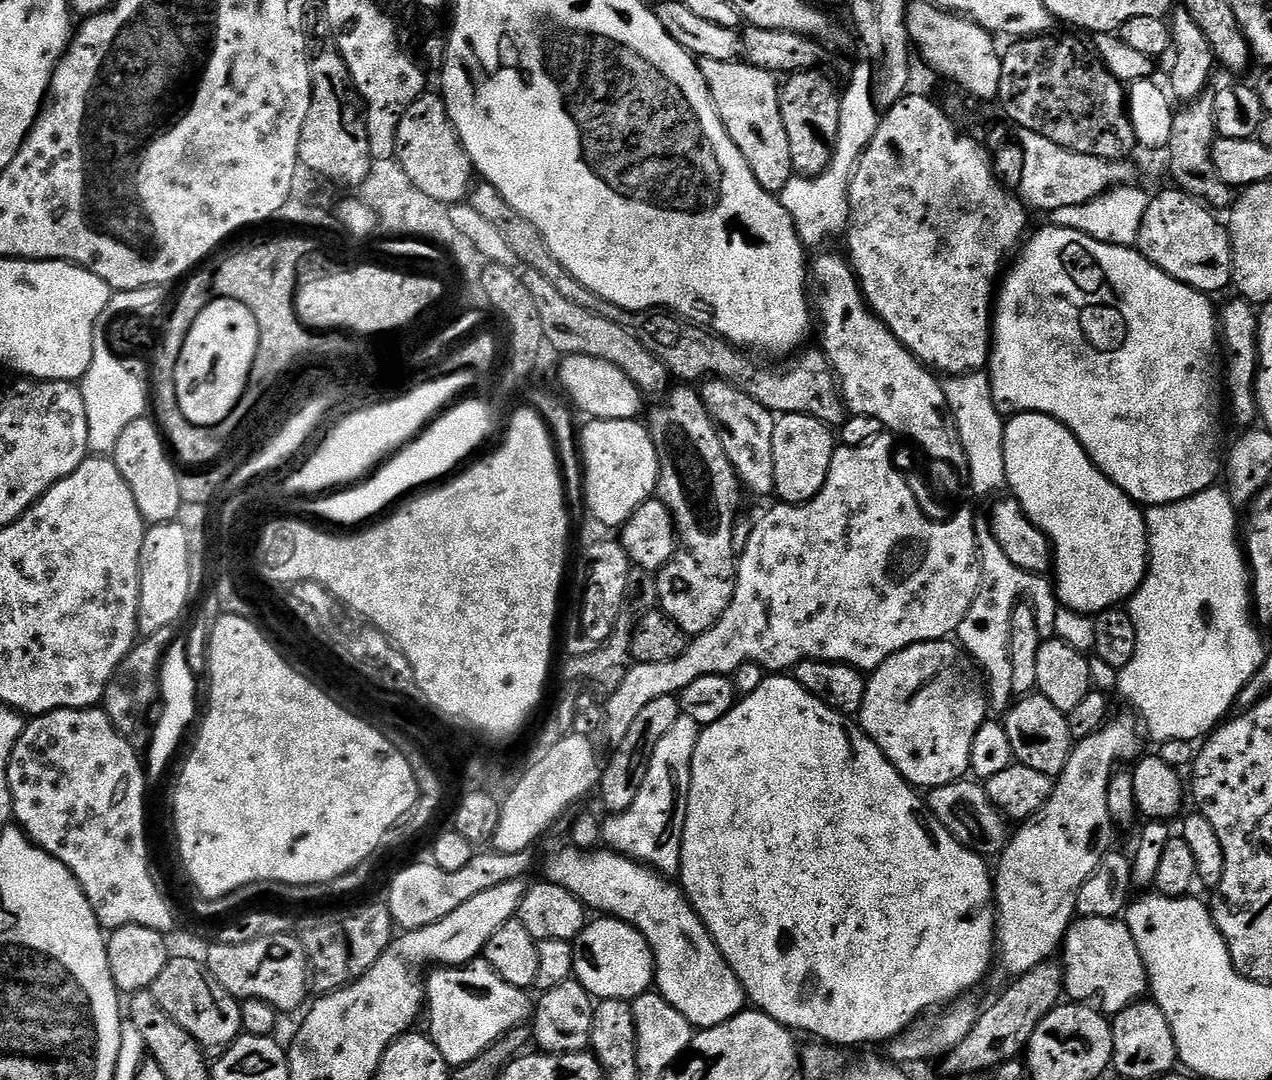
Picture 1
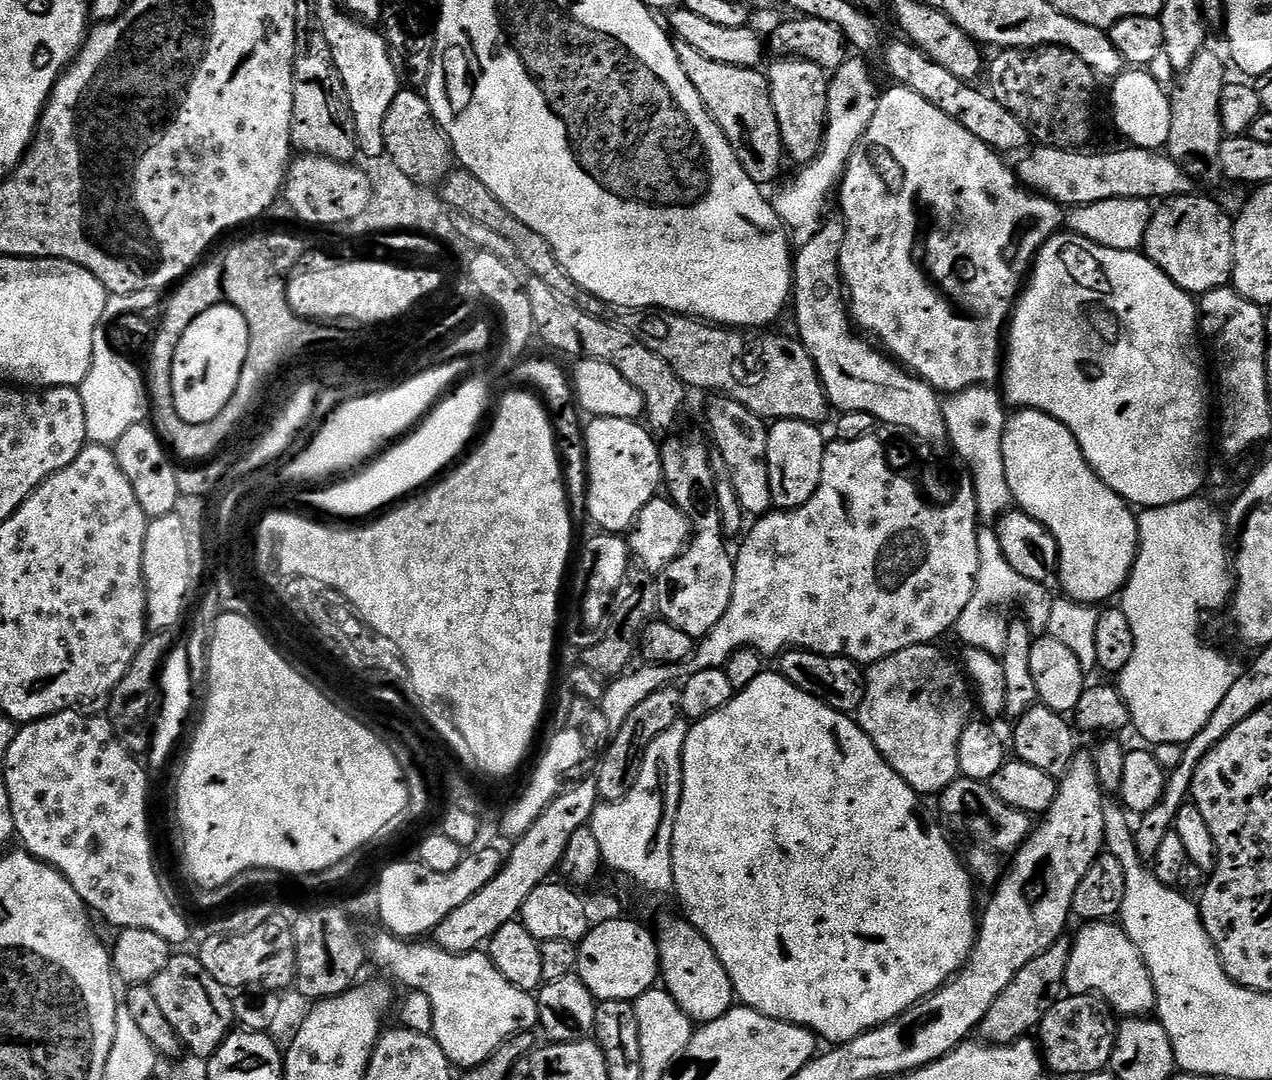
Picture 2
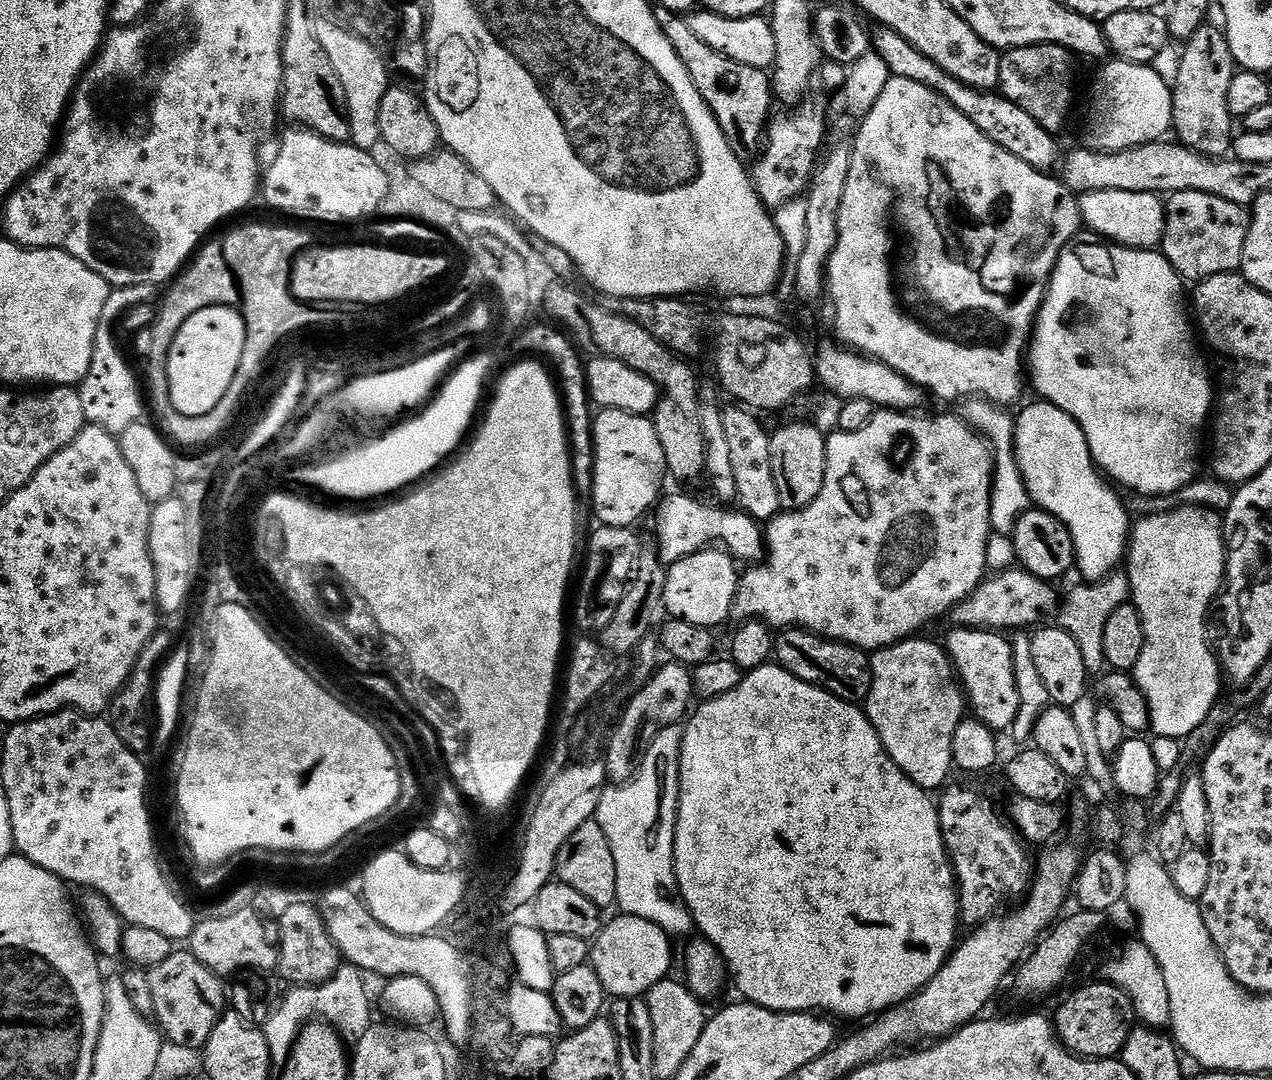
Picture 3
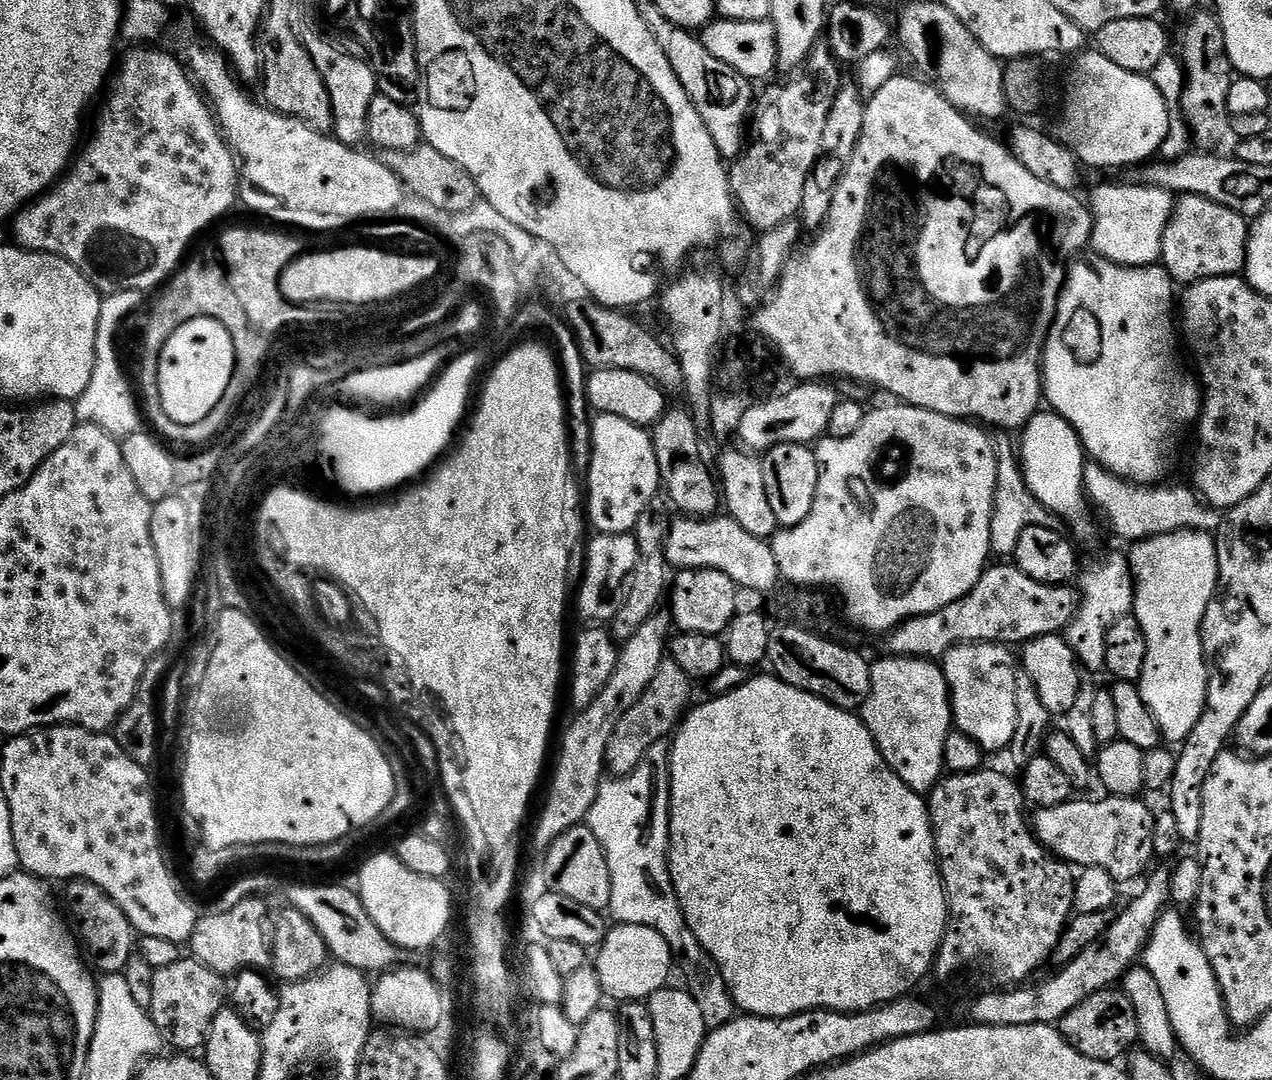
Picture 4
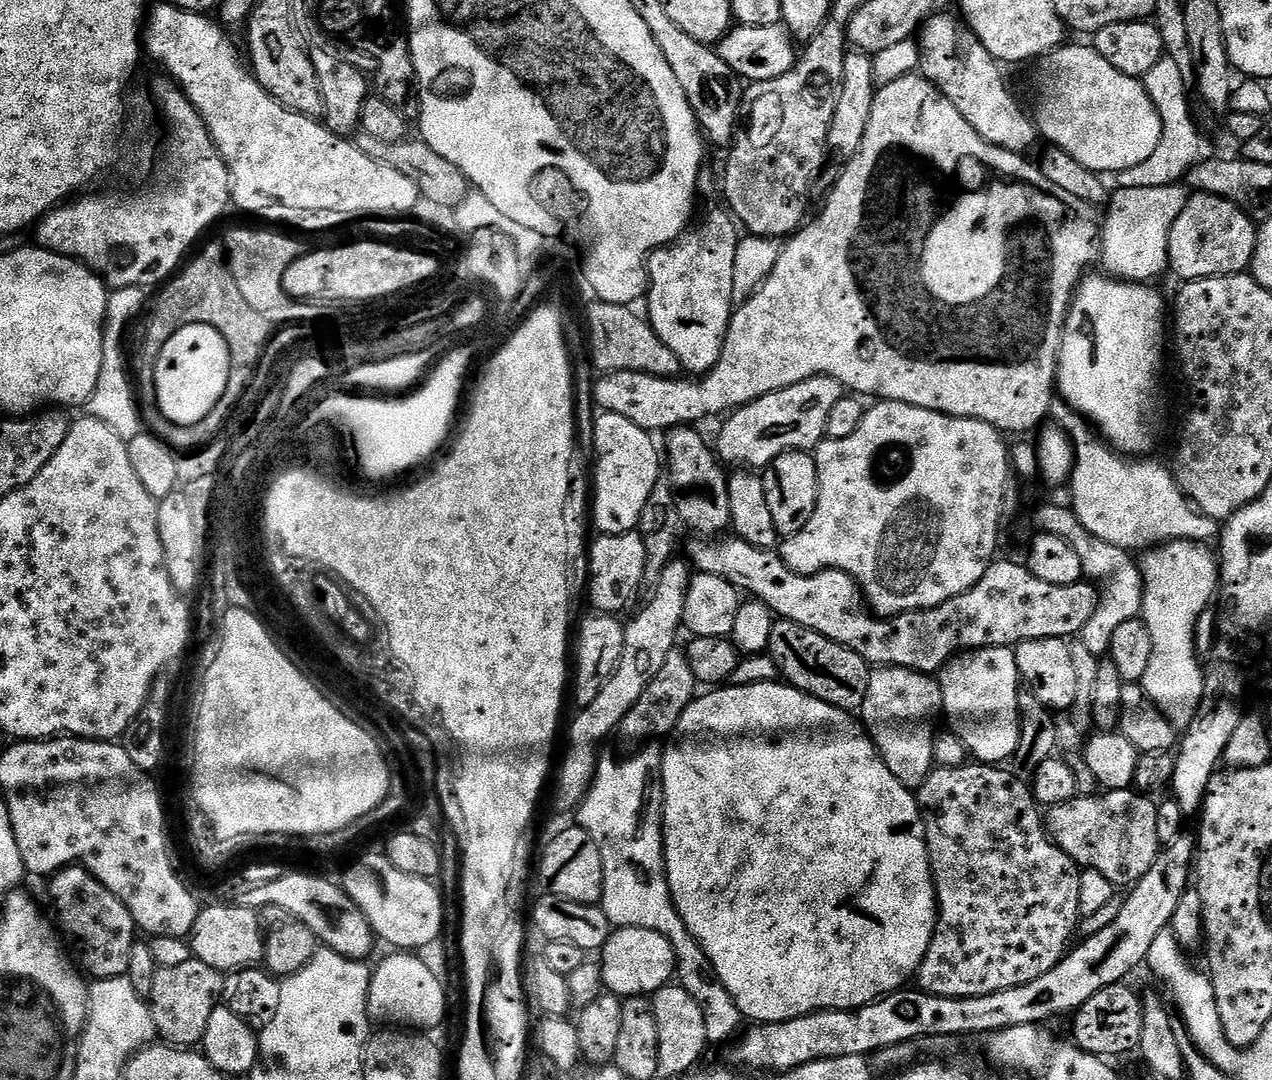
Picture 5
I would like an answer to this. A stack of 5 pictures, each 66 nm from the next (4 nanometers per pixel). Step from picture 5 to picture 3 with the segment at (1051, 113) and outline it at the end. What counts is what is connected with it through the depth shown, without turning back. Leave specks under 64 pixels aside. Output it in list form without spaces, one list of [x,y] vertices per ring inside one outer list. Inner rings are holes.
[[[1113,59],[1112,64],[1105,63],[1100,72],[1100,81],[1096,84],[1096,93],[1092,96],[1092,109],[1088,112],[1088,144],[1087,147],[1093,152],[1126,152],[1131,148],[1143,148],[1145,144],[1155,144],[1165,139],[1164,135],[1172,132],[1172,89],[1162,77],[1156,73],[1155,68],[1142,64],[1131,64],[1125,60]]]

